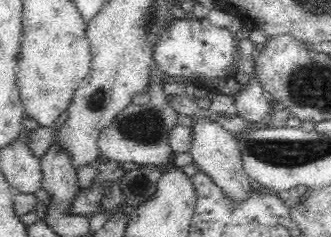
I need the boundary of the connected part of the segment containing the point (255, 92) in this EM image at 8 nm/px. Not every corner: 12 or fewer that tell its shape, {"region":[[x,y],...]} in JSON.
{"region":[[260,81],[234,96],[239,116],[260,122],[272,102]]}

